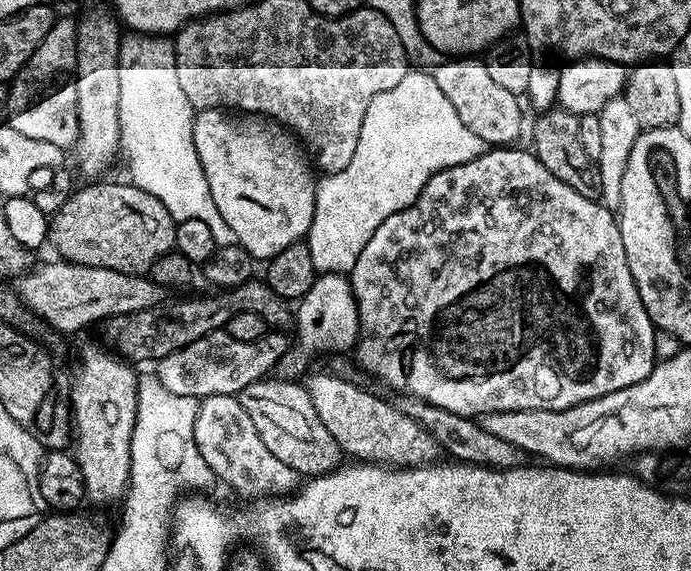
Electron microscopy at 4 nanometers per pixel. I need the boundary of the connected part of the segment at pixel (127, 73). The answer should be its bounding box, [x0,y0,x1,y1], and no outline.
[118,35,236,248]

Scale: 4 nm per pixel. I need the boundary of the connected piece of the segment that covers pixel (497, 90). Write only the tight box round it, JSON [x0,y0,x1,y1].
[434,58,524,145]

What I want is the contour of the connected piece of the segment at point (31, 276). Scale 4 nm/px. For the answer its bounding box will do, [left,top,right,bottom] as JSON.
[18,259,166,332]

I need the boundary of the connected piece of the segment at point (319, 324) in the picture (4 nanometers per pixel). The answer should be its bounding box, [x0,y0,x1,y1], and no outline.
[294,274,361,359]

